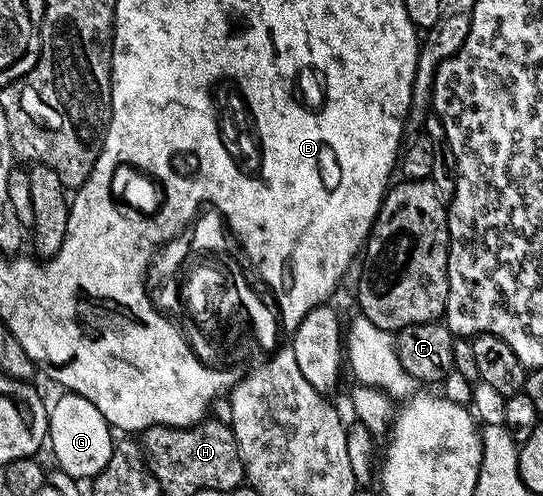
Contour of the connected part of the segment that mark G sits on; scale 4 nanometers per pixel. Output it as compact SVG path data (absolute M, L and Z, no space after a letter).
M74 392L62 394L55 404L49 405L49 437L48 448L54 451L54 460L62 467L66 476L74 480L86 480L98 476L104 466L108 466L108 458L112 458L112 450L116 443L112 429L104 414L88 402L88 398L78 396Z

